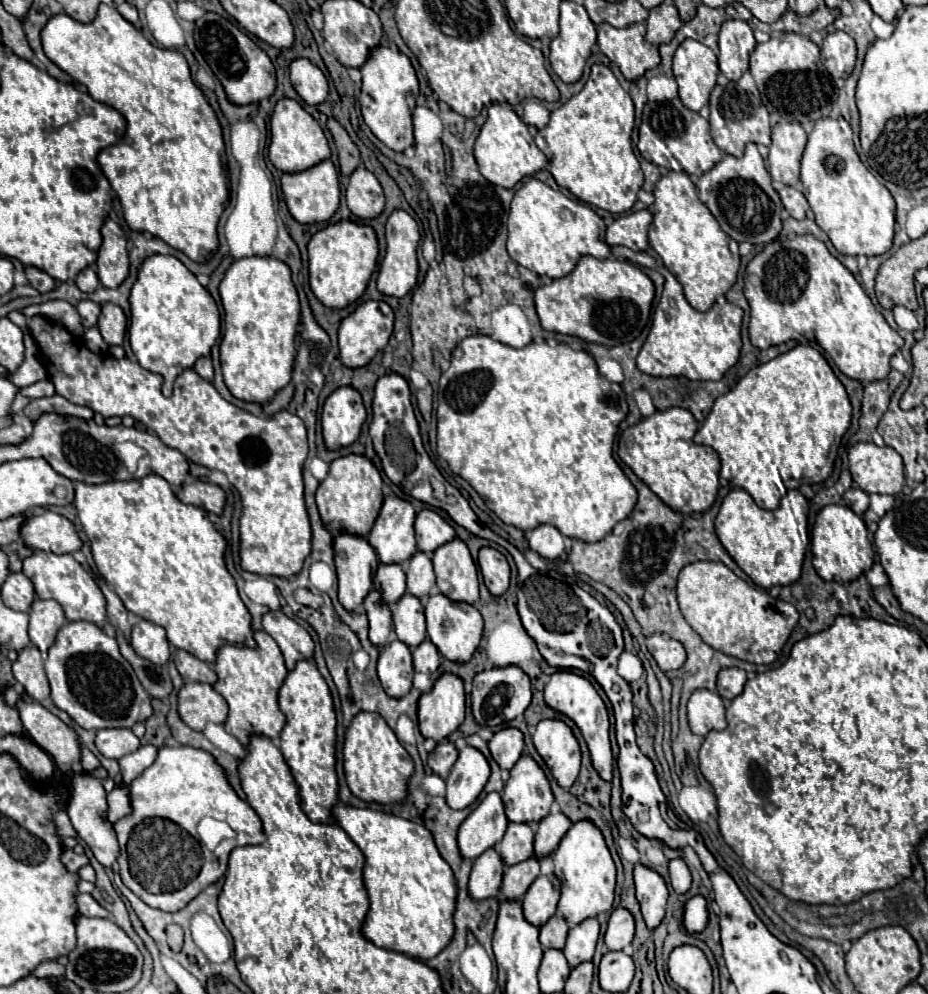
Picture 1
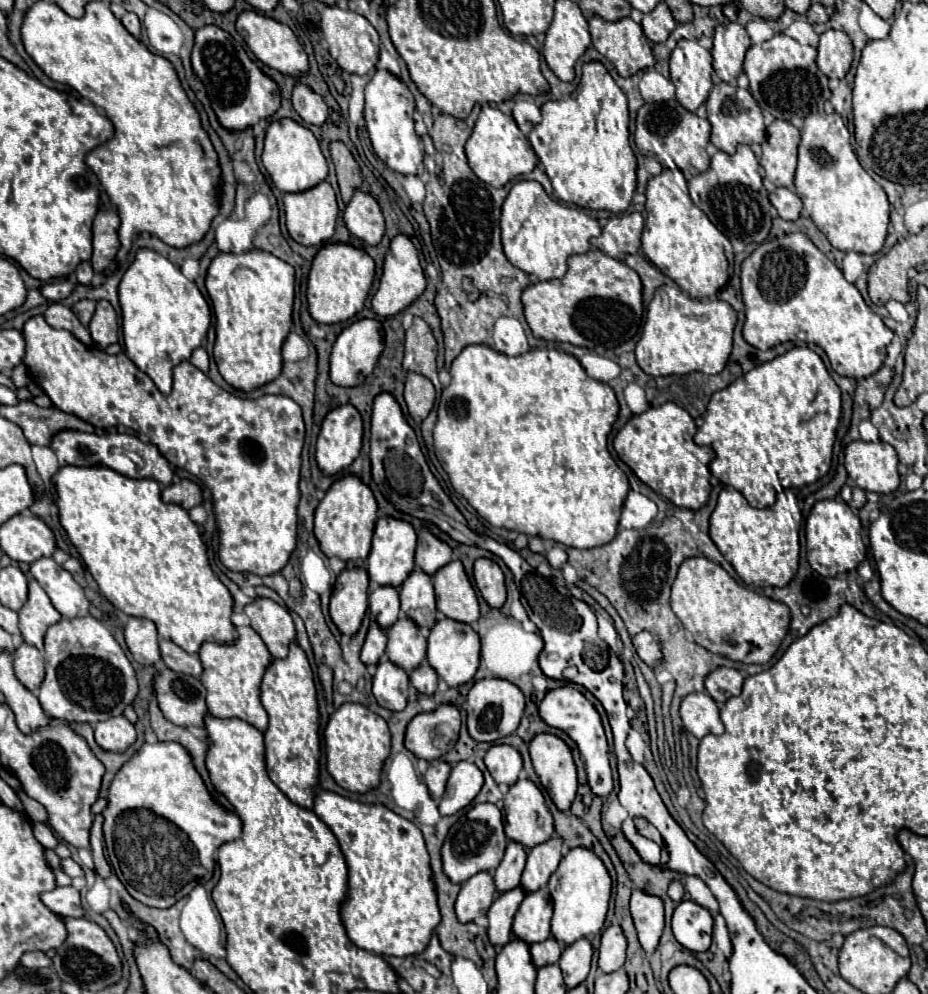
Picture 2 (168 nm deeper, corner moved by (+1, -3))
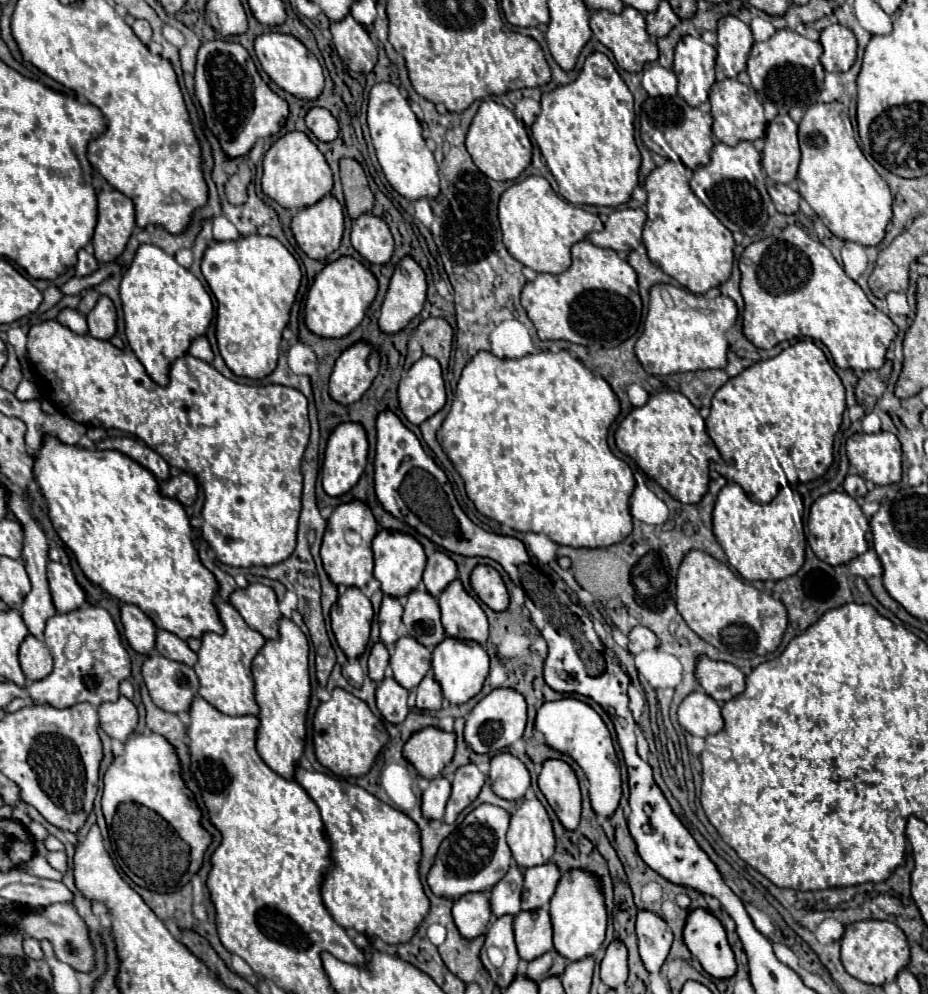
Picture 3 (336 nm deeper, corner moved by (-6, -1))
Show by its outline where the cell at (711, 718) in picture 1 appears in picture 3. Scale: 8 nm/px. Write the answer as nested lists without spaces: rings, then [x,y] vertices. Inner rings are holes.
[[[694,690],[682,700],[678,708],[678,722],[686,732],[700,738],[716,734],[724,728],[720,704],[704,694],[704,690]]]

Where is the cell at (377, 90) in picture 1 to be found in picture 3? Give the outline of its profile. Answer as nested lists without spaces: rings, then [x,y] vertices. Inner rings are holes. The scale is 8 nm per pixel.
[[[388,82],[376,84],[370,90],[368,98],[368,128],[370,138],[376,150],[376,158],[380,162],[380,168],[400,196],[404,196],[410,202],[416,202],[420,198],[436,198],[440,194],[438,188],[438,164],[434,160],[434,154],[426,146],[426,140],[422,138],[422,126],[418,118],[414,116],[408,100],[402,96],[402,92]]]

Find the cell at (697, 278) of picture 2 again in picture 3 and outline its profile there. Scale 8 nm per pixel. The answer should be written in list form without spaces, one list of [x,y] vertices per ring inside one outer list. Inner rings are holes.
[[[666,160],[648,174],[644,188],[648,192],[648,218],[642,242],[650,262],[694,294],[704,294],[706,290],[726,282],[734,262],[732,232],[690,190],[686,168],[680,162]]]

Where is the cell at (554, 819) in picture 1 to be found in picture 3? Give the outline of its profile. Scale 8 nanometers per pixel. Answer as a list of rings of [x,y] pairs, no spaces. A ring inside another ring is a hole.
[[[548,862],[548,866],[534,866],[532,870],[524,870],[524,890],[522,890],[522,910],[532,912],[538,910],[542,906],[546,906],[556,890],[556,884],[560,880],[560,870],[556,870],[556,866],[552,866],[552,862]]]

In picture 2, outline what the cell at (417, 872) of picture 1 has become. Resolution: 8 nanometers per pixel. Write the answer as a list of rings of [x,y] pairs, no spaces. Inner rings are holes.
[[[317,790],[313,812],[337,836],[341,850],[345,854],[345,860],[347,860],[349,896],[341,906],[341,920],[345,924],[349,940],[355,946],[381,954],[381,956],[421,954],[427,948],[437,924],[441,922],[437,890],[433,884],[431,860],[425,848],[421,830],[411,820],[405,820],[403,816],[385,808],[383,804],[369,806],[369,804],[361,804],[361,802],[343,798],[335,792],[327,792],[327,790]]]

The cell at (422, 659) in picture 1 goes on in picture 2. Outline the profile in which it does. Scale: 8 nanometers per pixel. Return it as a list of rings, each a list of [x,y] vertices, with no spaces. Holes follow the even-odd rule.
[[[421,662],[415,670],[411,670],[411,684],[427,696],[431,696],[437,690],[437,680],[437,672],[433,672],[433,668],[427,662]]]

